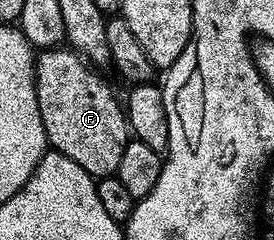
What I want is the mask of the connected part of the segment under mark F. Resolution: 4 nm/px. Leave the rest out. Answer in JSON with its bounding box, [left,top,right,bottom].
[36,46,130,177]

